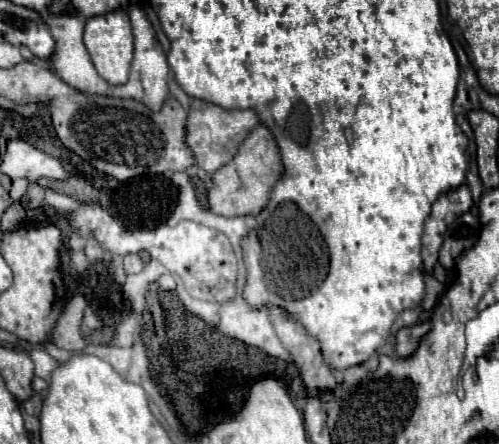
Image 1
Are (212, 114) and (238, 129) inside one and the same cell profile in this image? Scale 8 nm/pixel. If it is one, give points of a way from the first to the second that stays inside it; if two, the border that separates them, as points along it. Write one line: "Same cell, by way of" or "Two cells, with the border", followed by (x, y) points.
Same cell, by way of (226, 120)

